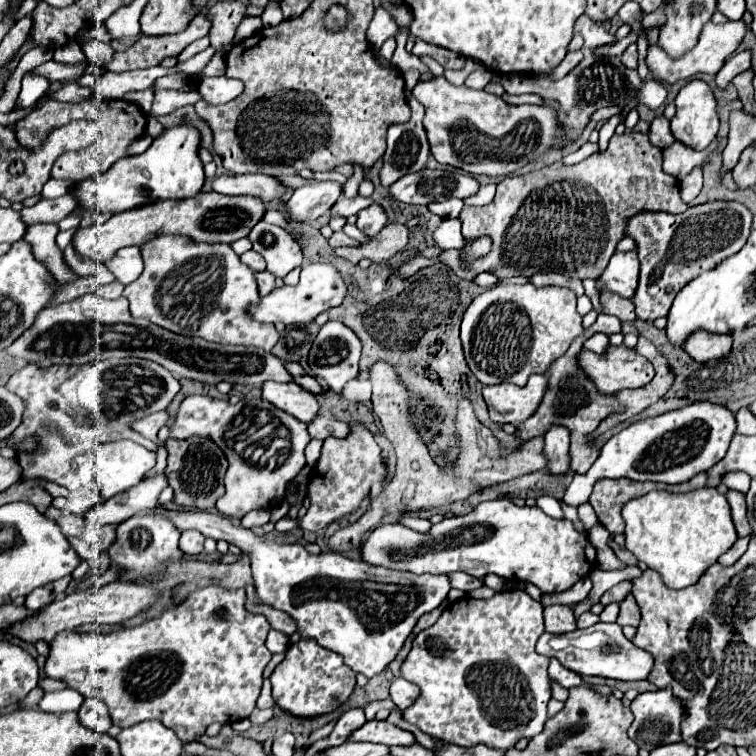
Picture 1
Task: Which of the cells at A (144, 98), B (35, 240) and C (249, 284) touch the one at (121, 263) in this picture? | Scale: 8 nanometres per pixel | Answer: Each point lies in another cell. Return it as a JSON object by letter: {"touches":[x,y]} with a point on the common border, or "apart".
{"A":"apart","B":"apart","C":{"touches":[142,267]}}

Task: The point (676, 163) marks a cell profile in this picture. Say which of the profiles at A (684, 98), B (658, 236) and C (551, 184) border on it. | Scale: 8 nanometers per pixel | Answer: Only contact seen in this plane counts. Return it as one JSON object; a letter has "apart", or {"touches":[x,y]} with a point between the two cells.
{"A":{"touches":[694,149]},"B":"apart","C":{"touches":[664,171]}}

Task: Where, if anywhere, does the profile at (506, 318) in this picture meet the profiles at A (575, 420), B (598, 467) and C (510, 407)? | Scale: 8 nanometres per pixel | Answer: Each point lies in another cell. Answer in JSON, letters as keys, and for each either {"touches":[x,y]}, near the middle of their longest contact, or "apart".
{"A":{"touches":[566,350]},"B":"apart","C":{"touches":[516,384]}}

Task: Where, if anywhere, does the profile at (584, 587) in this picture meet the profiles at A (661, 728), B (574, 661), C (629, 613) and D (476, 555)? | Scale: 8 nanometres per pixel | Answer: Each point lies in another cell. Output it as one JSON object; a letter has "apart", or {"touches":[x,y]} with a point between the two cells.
{"A":"apart","B":"apart","C":"apart","D":{"touches":[568,589]}}

